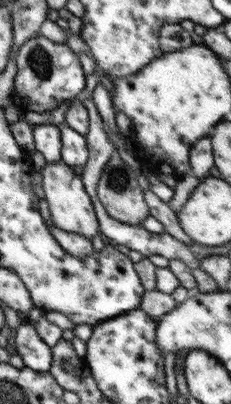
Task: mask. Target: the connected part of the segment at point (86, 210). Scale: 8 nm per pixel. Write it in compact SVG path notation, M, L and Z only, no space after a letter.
M62 161L53 162L53 164L47 162L44 169L42 169L42 177L45 200L49 203L51 220L55 228L81 234L89 240L92 240L93 236L102 233L97 214L94 212L93 201L91 201L85 186L82 184L82 177L77 175L70 165Z

